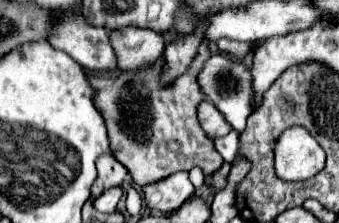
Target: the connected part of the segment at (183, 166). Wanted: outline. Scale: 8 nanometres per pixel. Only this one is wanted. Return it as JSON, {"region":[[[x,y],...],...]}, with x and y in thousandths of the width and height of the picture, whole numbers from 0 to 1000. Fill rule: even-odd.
{"region":[[[596,179],[584,251],[560,305],[496,395],[472,386],[478,287],[437,305],[437,323],[354,323],[348,341],[265,341],[283,395],[283,475],[307,502],[330,691],[366,735],[389,807],[419,843],[472,816],[513,771],[555,771],[584,744],[608,780],[631,780],[655,735],[655,700],[637,682],[631,637],[608,610],[584,547],[578,484],[602,448],[584,386],[584,332],[614,269],[614,179]]]}

